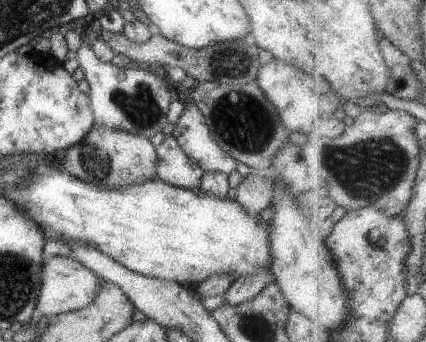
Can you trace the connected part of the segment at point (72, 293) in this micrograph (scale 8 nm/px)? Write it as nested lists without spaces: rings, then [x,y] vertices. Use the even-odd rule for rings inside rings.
[[[43,254],[41,264],[41,284],[35,300],[31,320],[37,323],[43,316],[60,315],[68,311],[84,308],[95,298],[98,277],[83,267],[78,261],[68,257]]]

